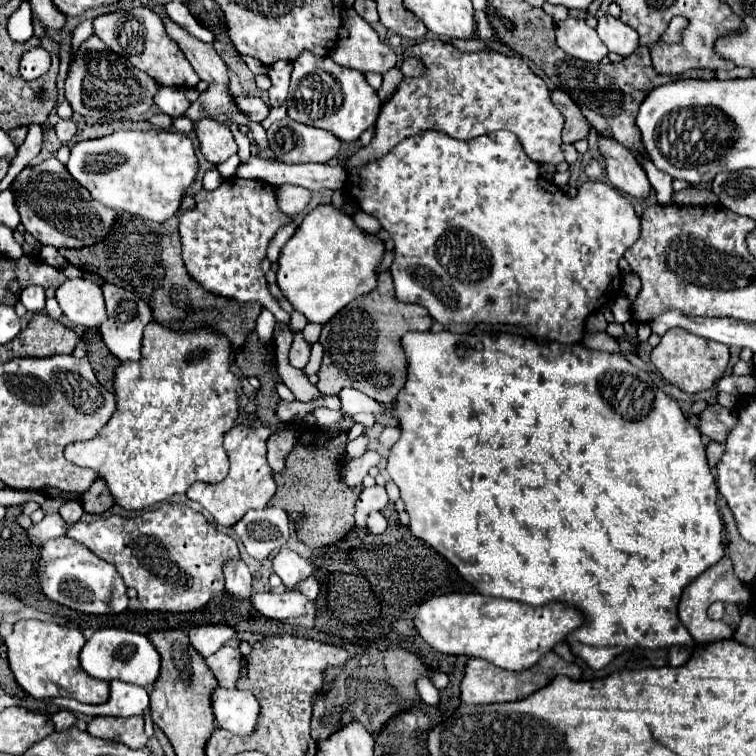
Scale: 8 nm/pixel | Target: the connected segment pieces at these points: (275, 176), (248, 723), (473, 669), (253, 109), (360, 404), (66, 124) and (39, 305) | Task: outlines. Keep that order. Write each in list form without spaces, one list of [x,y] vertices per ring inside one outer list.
[[[250,156],[248,162],[236,168],[236,178],[264,180],[272,186],[302,186],[308,190],[332,188],[338,190],[346,182],[346,170],[342,166],[328,164],[284,164],[278,160],[264,160],[260,156]]]
[[[216,688],[212,694],[212,712],[216,724],[234,734],[250,734],[258,718],[258,700],[250,690]]]
[[[548,652],[548,656],[542,656],[532,668],[528,668],[524,672],[510,672],[510,670],[494,668],[494,676],[492,676],[492,664],[488,664],[486,660],[480,660],[480,658],[470,658],[468,664],[466,664],[462,684],[460,684],[460,700],[464,704],[490,704],[490,702],[522,700],[522,698],[530,696],[534,690],[546,686],[558,674],[566,674],[568,678],[578,680],[580,678],[580,668],[576,664],[564,662],[554,652]]]
[[[232,96],[232,100],[236,100],[236,108],[240,108],[240,112],[248,114],[250,120],[254,122],[262,122],[270,108],[260,100],[260,98],[250,98],[250,96]]]
[[[344,388],[338,396],[342,400],[342,410],[346,414],[358,414],[361,412],[376,414],[376,412],[380,412],[378,402],[358,390]]]
[[[60,120],[54,130],[62,142],[70,142],[76,134],[76,124],[74,124],[74,120]]]
[[[28,286],[20,294],[20,302],[26,306],[28,312],[42,312],[44,310],[44,288]]]

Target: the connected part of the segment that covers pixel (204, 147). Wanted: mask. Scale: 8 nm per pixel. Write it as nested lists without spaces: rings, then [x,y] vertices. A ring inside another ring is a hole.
[[[202,118],[194,122],[194,132],[200,142],[200,152],[212,164],[226,162],[238,150],[230,128],[218,120]]]

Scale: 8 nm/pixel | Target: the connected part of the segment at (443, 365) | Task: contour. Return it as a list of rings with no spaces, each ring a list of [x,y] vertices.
[[[504,331],[495,335],[495,340],[488,334],[408,332],[402,338],[402,346],[408,356],[406,386],[396,398],[396,416],[402,436],[390,450],[388,474],[400,488],[402,502],[410,514],[412,534],[438,550],[452,566],[456,566],[462,578],[484,596],[508,598],[530,606],[560,602],[580,610],[584,618],[582,628],[572,630],[566,636],[566,644],[570,646],[570,652],[576,658],[582,658],[592,670],[608,666],[616,656],[632,648],[690,646],[692,636],[678,618],[678,602],[684,588],[724,556],[724,524],[716,508],[718,488],[706,462],[702,436],[698,428],[688,424],[678,402],[656,388],[648,374],[624,356],[588,350],[580,344],[560,344],[558,348],[558,342],[552,342],[550,346],[536,346],[530,338],[524,340],[519,334]]]

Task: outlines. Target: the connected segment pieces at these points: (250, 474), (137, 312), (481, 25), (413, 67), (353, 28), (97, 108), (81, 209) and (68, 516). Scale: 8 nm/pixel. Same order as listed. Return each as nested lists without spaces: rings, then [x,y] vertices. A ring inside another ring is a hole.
[[[244,424],[234,426],[224,436],[224,448],[230,456],[230,474],[218,484],[208,482],[192,484],[186,492],[188,498],[202,504],[202,508],[206,508],[214,516],[214,520],[222,526],[234,526],[252,508],[266,508],[266,504],[276,492],[274,472],[266,462],[266,438],[272,433],[271,428],[267,426],[259,428],[250,428]]]
[[[108,282],[102,284],[104,290],[104,300],[106,300],[106,310],[108,310],[108,320],[98,328],[104,344],[108,350],[118,358],[118,360],[140,360],[140,346],[142,346],[142,330],[144,326],[152,320],[150,306],[136,298],[132,292],[122,290],[118,286],[112,286]]]
[[[476,12],[476,34],[478,34],[482,40],[499,42],[495,32],[492,32],[492,28],[490,28],[488,16],[486,16],[484,12]]]
[[[408,56],[402,66],[400,66],[402,74],[404,76],[420,76],[424,72],[424,62],[420,58],[414,58],[414,56]]]
[[[354,8],[344,10],[342,26],[350,32],[346,40],[338,40],[330,52],[330,58],[342,66],[360,70],[360,72],[378,72],[386,74],[396,66],[398,56],[394,50],[382,42],[376,30],[364,22]]]
[[[92,34],[80,48],[74,52],[68,78],[64,84],[66,100],[70,102],[72,110],[84,118],[136,118],[144,114],[154,102],[152,96],[158,90],[158,84],[132,64],[112,52],[96,34]]]
[[[50,158],[38,166],[26,166],[14,180],[16,204],[26,232],[30,232],[42,246],[52,244],[56,248],[82,248],[92,246],[106,236],[116,212],[98,200],[92,200],[90,192],[72,180],[70,172],[56,158]]]
[[[68,500],[68,502],[60,508],[60,516],[66,520],[68,526],[76,524],[76,522],[82,518],[82,514],[84,514],[84,508],[82,508],[82,504],[80,504],[78,500]]]

